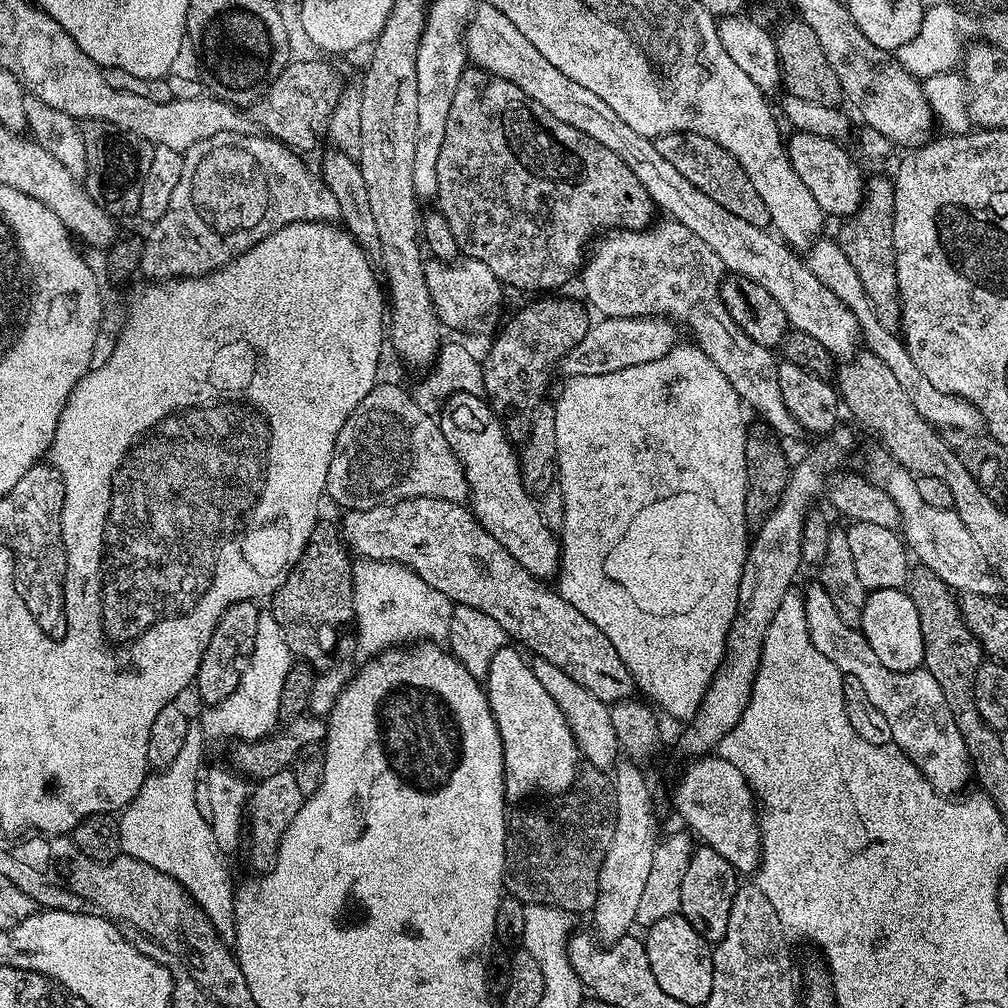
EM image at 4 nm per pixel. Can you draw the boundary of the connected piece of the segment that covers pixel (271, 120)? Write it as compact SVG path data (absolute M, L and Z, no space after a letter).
M293 59L288 72L284 72L271 93L256 107L256 124L264 127L261 129L272 139L288 145L297 153L312 152L319 146L320 139L325 139L328 120L345 91L346 85L330 65L320 60Z

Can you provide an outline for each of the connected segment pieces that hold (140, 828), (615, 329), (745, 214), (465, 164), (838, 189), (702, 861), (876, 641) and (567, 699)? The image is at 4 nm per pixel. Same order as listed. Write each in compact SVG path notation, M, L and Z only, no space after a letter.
M262 614L258 618L258 634L252 643L252 651L243 665L240 681L234 694L230 694L230 698L223 704L205 707L203 709L205 712L200 716L200 724L189 723L186 738L182 742L182 750L178 750L178 758L174 758L174 762L163 765L159 770L147 776L142 790L138 790L135 798L118 816L121 853L138 858L138 862L146 862L146 866L154 866L154 870L162 870L164 874L170 874L170 878L174 878L188 891L189 896L196 901L197 906L204 911L206 918L212 923L213 930L225 942L235 941L236 938L236 923L234 922L236 898L234 883L232 884L232 872L228 869L228 860L224 857L224 852L234 851L240 844L240 831L245 831L250 784L247 779L238 778L237 773L227 767L226 769L210 769L206 776L209 780L211 808L214 816L211 821L202 818L195 798L195 784L202 778L200 767L204 764L204 732L212 740L228 740L227 742L260 740L269 735L280 720L282 682L286 682L286 674L293 662L293 654L286 646L278 622L274 622L270 614Z
M635 316L634 318L597 319L582 338L582 342L574 346L562 356L558 362L558 370L563 377L596 377L598 374L610 374L644 362L660 360L675 348L678 343L677 325L671 319L662 316Z
M671 132L655 137L654 143L658 154L662 154L662 158L666 158L666 162L670 162L670 166L674 166L674 170L678 170L678 174L682 174L682 178L686 178L686 182L698 186L698 190L702 190L702 194L714 198L714 202L718 202L718 206L730 210L730 214L734 214L738 218L746 218L746 222L750 222L750 226L758 226L763 229L769 227L766 202L762 202L762 198L758 196L758 190L754 190L754 186L750 182L750 178L746 178L742 166L725 148L718 146L718 142L693 132Z
M475 66L465 67L458 82L458 90L454 90L454 102L450 102L450 115L446 117L446 138L442 142L442 154L438 154L438 190L434 200L435 203L440 203L438 211L446 218L457 246L467 259L490 266L501 285L508 287L509 284L512 288L525 288L528 292L536 292L532 294L560 290L575 272L577 275L586 259L586 249L597 234L605 230L639 230L649 227L654 220L654 205L650 194L646 194L646 186L642 186L642 182L634 178L634 170L630 170L630 166L626 166L622 158L606 150L602 142L594 142L590 134L582 134L582 130L574 130L574 126L566 126L566 122L554 118L554 114L550 114L546 106L538 106L538 102L534 102L530 94L522 94L522 90L514 86L514 82L506 82L506 78L498 78Z
M793 131L791 135L786 140L788 157L806 190L814 194L814 202L818 202L820 209L829 217L847 218L856 213L860 209L860 201L864 199L866 180L863 175L860 177L860 168L843 148L845 145L809 132Z
M697 847L690 858L690 866L686 866L686 875L682 878L679 915L684 916L686 922L690 922L690 926L694 926L694 930L698 930L698 934L703 940L709 942L721 940L726 934L726 922L730 922L730 906L734 902L737 887L738 873L732 867L732 863L726 858L722 858L722 854L718 854L713 848Z
M904 588L869 591L864 598L859 629L886 670L912 672L923 665L922 622L918 622L918 606L914 606L911 595Z
M533 655L528 660L528 665L534 678L538 678L538 682L542 682L546 694L550 694L550 698L554 698L558 710L562 710L562 714L574 734L576 745L580 748L581 757L595 768L611 769L617 763L622 749L616 740L614 726L610 722L609 705L594 698L594 694L590 694L590 690L586 690L586 686L578 686L578 682L574 682L574 678L570 678L570 674L566 674L566 670L558 670L558 666L546 662L546 658Z

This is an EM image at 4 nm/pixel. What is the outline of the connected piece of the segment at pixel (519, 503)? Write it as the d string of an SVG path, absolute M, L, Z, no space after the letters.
M455 392L446 404L439 413L438 423L446 442L450 442L450 450L464 468L472 515L530 574L555 577L560 570L561 541L526 494L520 477L520 458L517 449L512 449L513 441L504 433L504 425L480 396Z

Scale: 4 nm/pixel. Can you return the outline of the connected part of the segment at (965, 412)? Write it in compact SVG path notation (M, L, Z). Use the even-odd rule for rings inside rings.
M817 239L807 249L806 263L810 271L818 278L818 282L825 284L852 311L854 318L860 324L863 343L864 340L868 343L865 344L867 351L873 352L878 358L882 358L882 362L886 362L886 366L890 366L894 378L898 378L902 390L906 390L910 402L914 402L914 410L918 410L918 414L922 414L922 418L926 418L926 422L930 422L938 430L975 433L982 424L980 412L970 401L949 392L934 390L934 386L930 386L930 382L926 382L926 378L922 378L918 366L914 366L914 362L910 358L903 339L897 333L895 336L892 333L895 331L878 318L866 290L862 290L862 278L858 278L858 270L854 270L854 266L850 264L850 258L840 249L839 243L835 239L824 239Z

